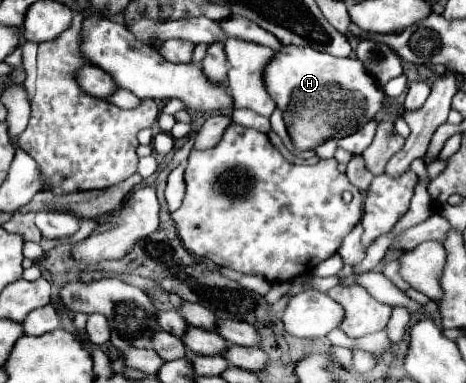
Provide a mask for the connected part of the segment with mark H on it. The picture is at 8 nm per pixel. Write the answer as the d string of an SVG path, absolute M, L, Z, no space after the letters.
M284 46L264 72L266 90L282 110L288 134L298 150L310 150L328 138L350 136L384 106L384 90L358 58L336 58L308 46Z

